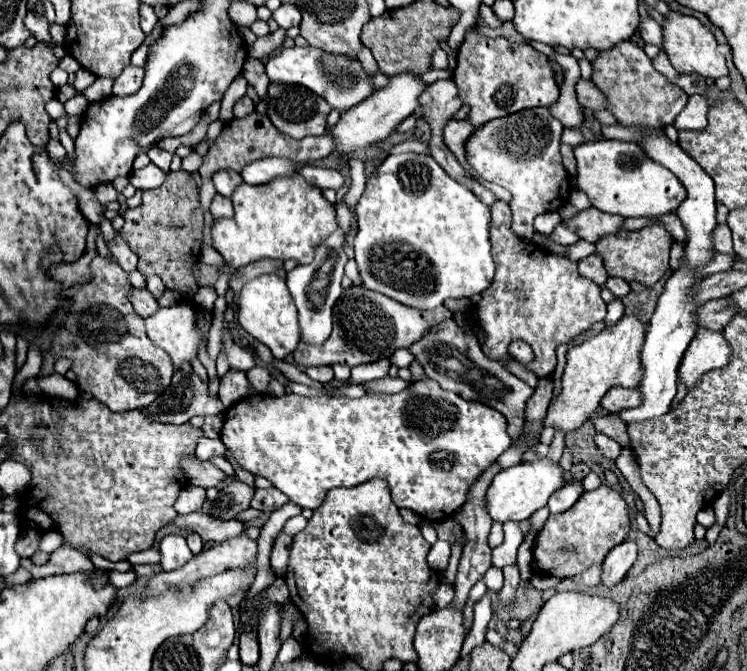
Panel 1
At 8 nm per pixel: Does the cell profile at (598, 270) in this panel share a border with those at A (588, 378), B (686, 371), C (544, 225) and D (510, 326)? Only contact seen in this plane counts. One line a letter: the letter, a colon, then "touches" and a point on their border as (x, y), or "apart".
A: apart
B: apart
C: apart
D: touches (585, 277)

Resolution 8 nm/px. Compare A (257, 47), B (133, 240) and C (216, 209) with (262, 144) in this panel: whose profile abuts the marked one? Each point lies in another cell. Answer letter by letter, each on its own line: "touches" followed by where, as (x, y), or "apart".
A: apart
B: touches (199, 200)
C: touches (211, 201)

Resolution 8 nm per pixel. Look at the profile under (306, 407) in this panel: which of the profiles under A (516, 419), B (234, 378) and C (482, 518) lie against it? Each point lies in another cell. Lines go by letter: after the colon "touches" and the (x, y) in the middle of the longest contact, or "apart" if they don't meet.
A: touches (474, 400)
B: touches (237, 401)
C: touches (471, 485)

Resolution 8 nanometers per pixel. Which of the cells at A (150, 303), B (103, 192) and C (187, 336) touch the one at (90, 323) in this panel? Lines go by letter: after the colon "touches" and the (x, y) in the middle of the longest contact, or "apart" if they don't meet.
A: touches (133, 306)
B: apart
C: touches (158, 346)

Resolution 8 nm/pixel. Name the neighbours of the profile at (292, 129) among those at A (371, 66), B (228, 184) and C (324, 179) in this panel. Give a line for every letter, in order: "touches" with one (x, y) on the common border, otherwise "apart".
A: apart
B: apart
C: apart

